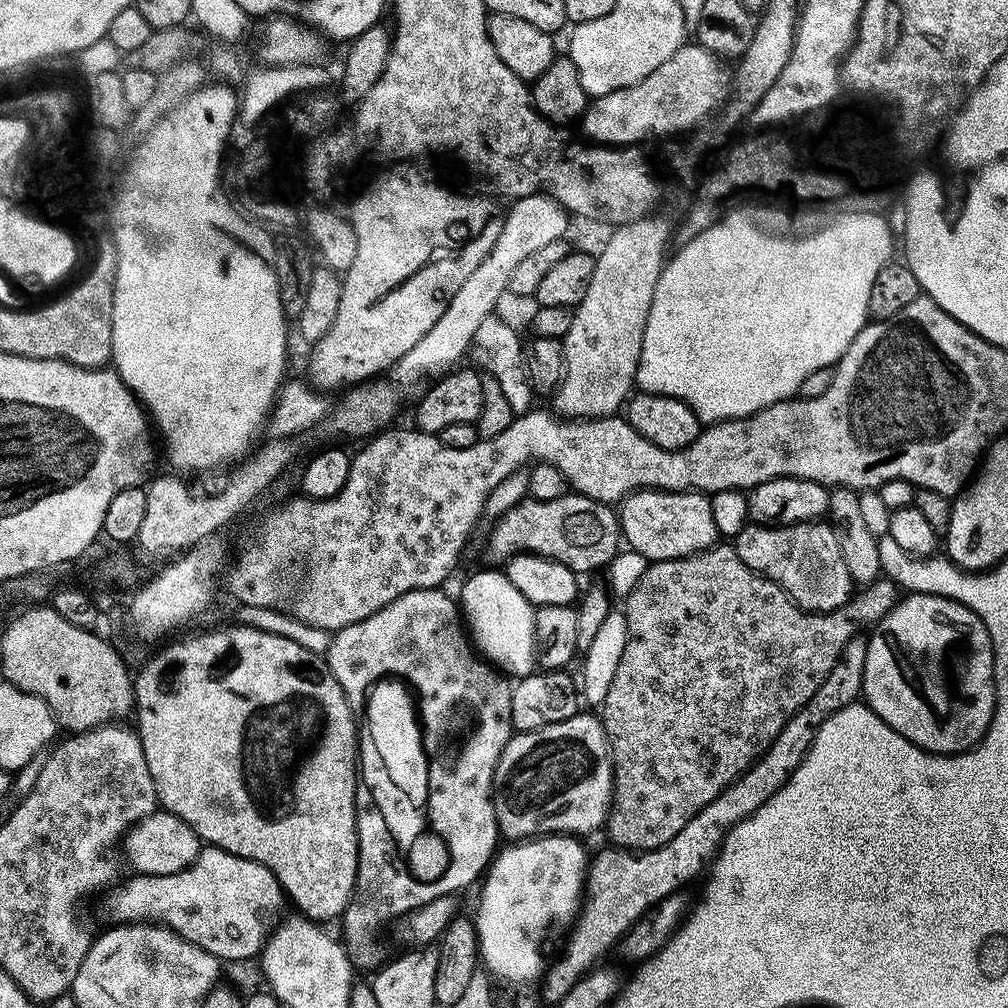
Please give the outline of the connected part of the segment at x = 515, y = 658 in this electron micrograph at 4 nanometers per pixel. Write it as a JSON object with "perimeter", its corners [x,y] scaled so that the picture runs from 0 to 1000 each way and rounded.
{"perimeter":[[[499,566],[470,568],[461,577],[456,591],[454,590],[454,599],[458,604],[463,626],[466,628],[467,638],[481,656],[487,657],[497,668],[508,673],[528,670],[534,653],[532,644],[530,645],[532,631],[532,615],[528,612],[530,603],[504,576]]]}

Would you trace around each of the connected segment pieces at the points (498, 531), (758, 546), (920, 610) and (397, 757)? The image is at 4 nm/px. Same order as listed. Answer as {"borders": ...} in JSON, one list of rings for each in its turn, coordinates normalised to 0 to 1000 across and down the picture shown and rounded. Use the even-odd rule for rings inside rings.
{"borders":[[[[559,490],[549,496],[521,494],[500,509],[484,532],[485,546],[499,554],[513,550],[541,552],[553,560],[560,560],[566,567],[578,569],[603,562],[617,540],[613,514],[608,505],[584,492]]],[[[820,518],[759,522],[746,520],[728,533],[730,550],[741,563],[768,576],[775,587],[799,607],[822,607],[840,599],[847,580],[839,565],[829,527]]],[[[901,589],[890,598],[888,603],[883,604],[876,613],[868,620],[867,626],[861,631],[861,648],[857,658],[857,682],[855,684],[856,693],[869,709],[878,714],[879,717],[893,730],[898,730],[904,738],[917,743],[918,746],[930,748],[947,748],[958,746],[968,741],[976,730],[976,725],[982,720],[984,709],[988,703],[988,670],[986,669],[986,649],[984,638],[980,627],[976,624],[975,615],[970,614],[956,599],[948,595],[940,595],[938,591],[914,591],[912,589]]],[[[416,583],[410,587],[399,589],[391,597],[387,597],[379,605],[367,609],[359,617],[351,621],[338,623],[328,632],[323,644],[325,663],[329,674],[337,679],[345,698],[349,702],[355,719],[355,766],[359,771],[359,778],[365,781],[365,790],[369,793],[369,802],[358,801],[353,807],[353,826],[357,832],[357,846],[355,847],[355,867],[353,881],[349,884],[349,894],[345,897],[339,910],[341,929],[347,951],[354,961],[378,959],[377,940],[373,938],[373,924],[380,917],[388,915],[392,909],[404,910],[406,905],[418,901],[420,897],[431,895],[431,891],[455,886],[455,881],[468,877],[481,868],[482,862],[490,852],[493,844],[494,822],[492,819],[492,805],[488,799],[488,773],[494,752],[510,729],[508,713],[506,712],[506,679],[491,662],[485,661],[470,646],[457,616],[454,614],[454,599],[440,588],[440,585],[432,583]]]]}

